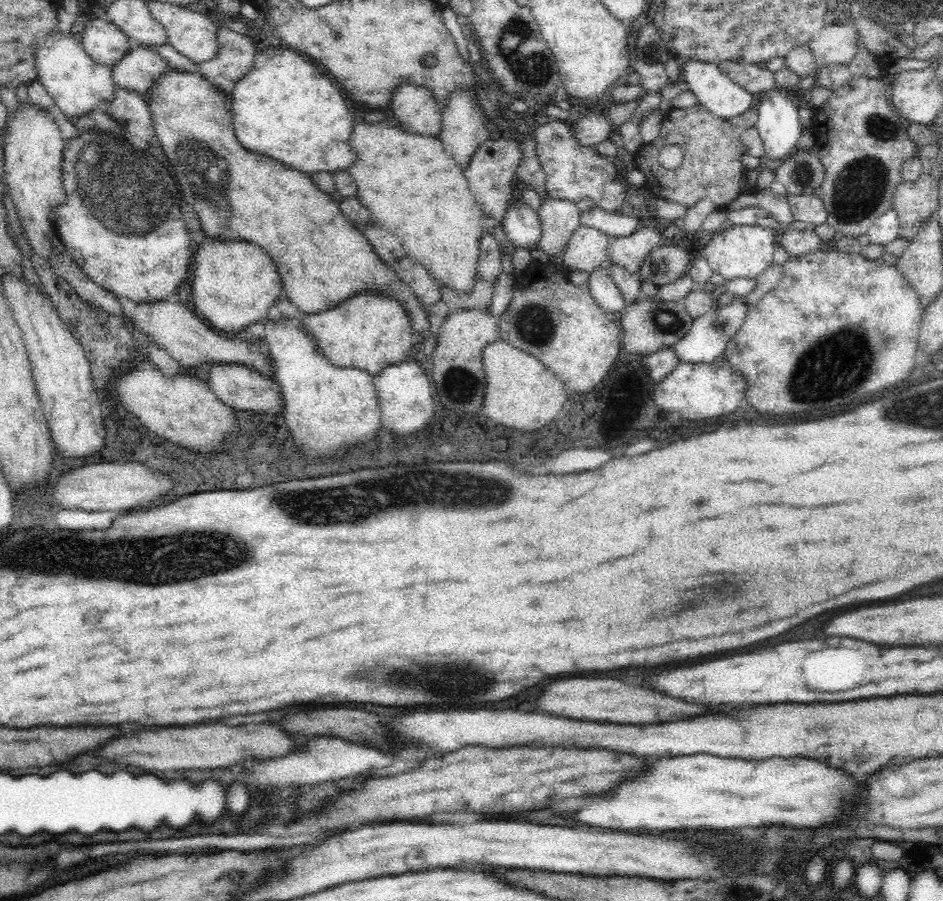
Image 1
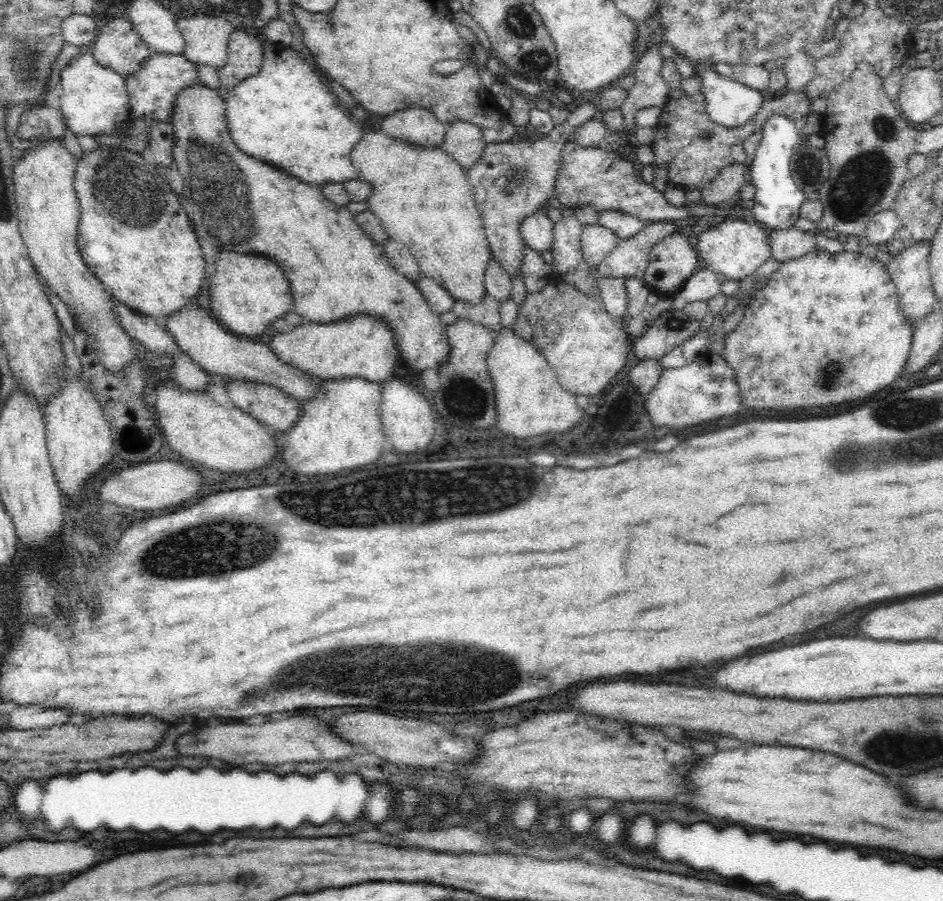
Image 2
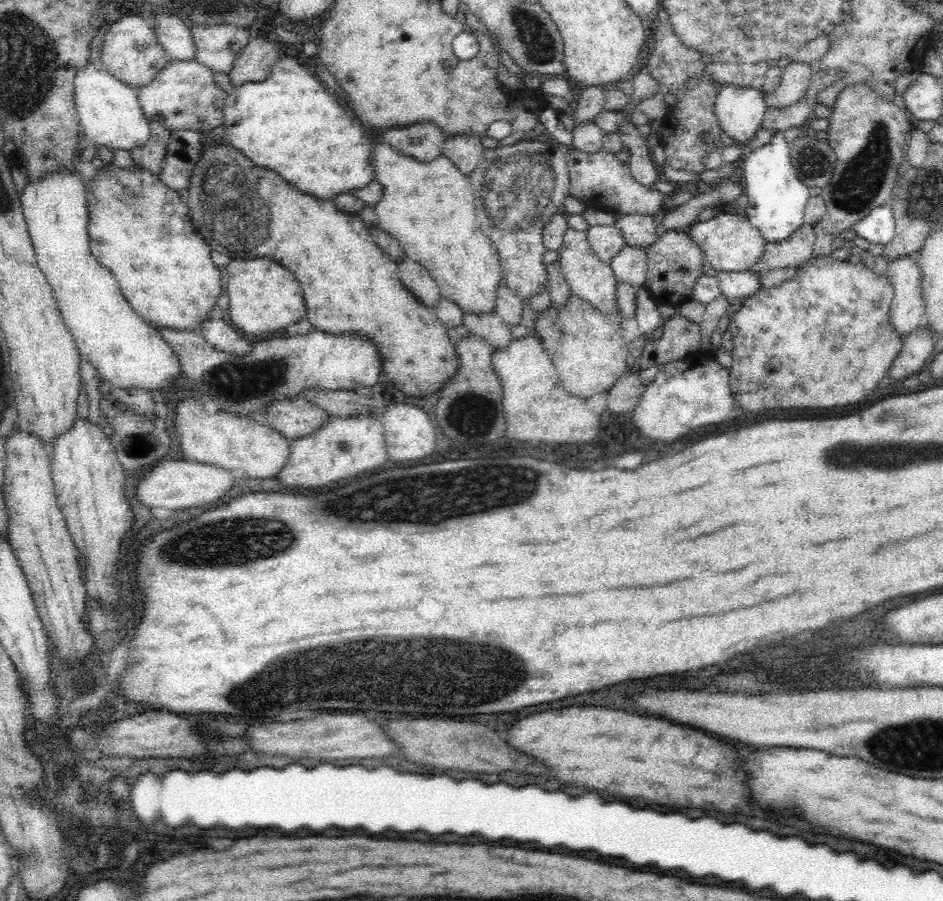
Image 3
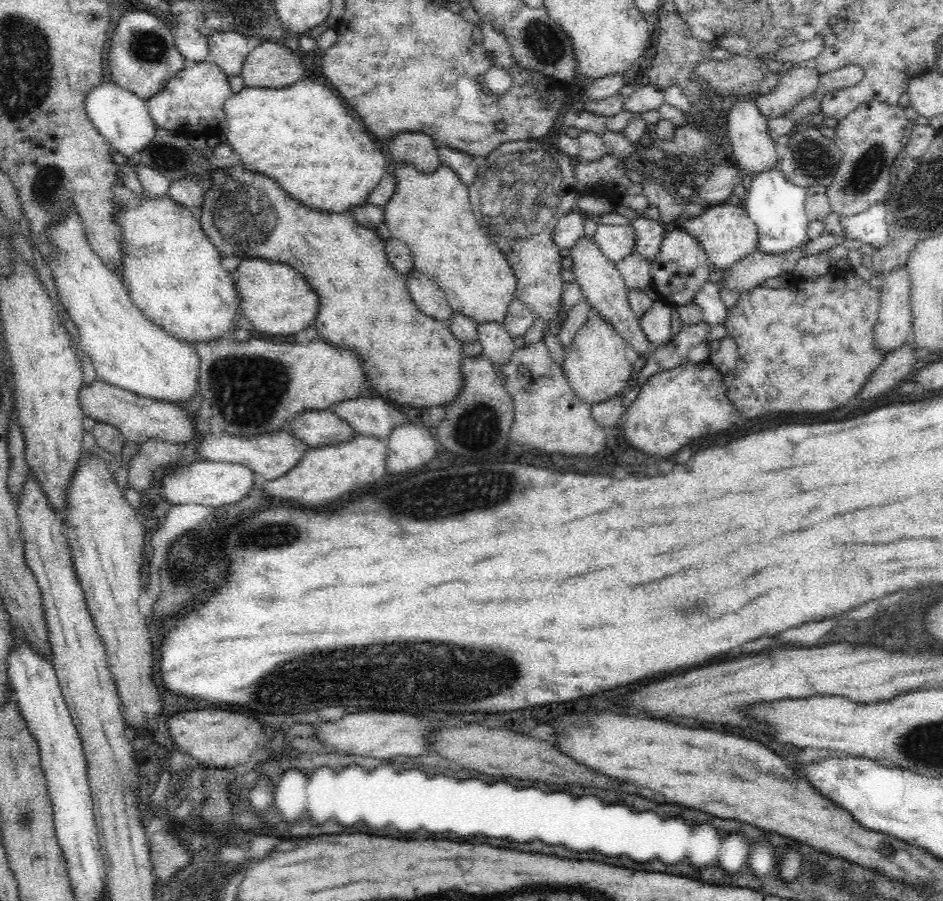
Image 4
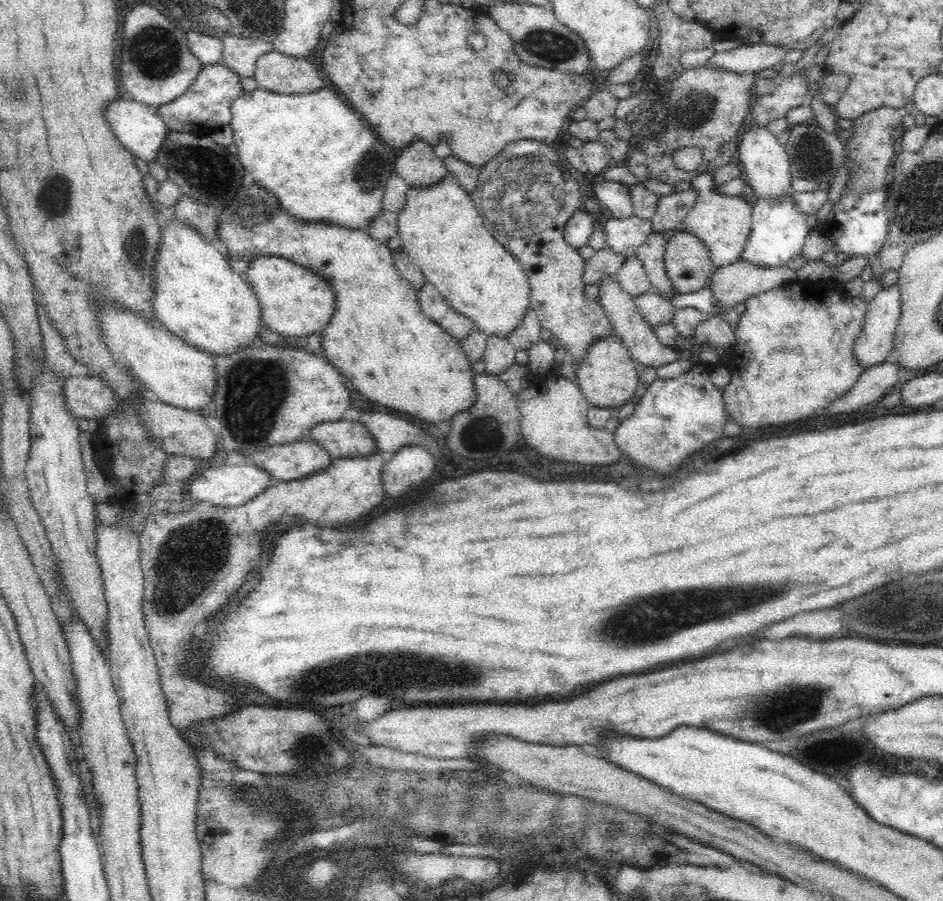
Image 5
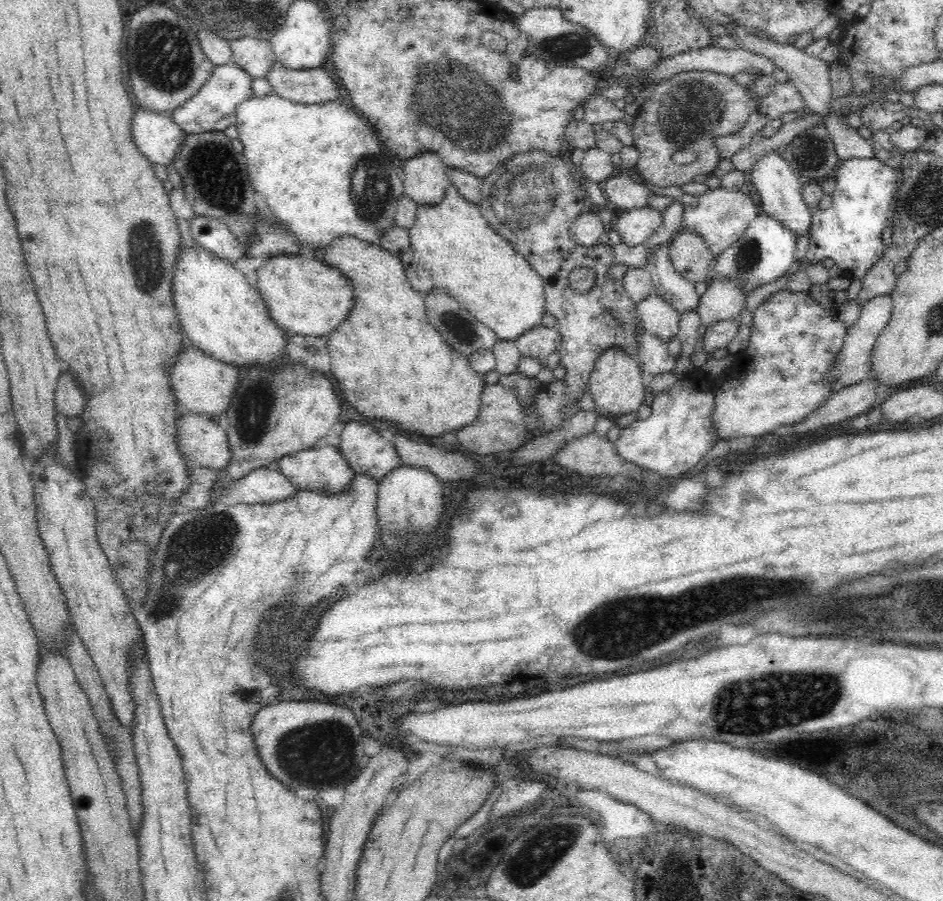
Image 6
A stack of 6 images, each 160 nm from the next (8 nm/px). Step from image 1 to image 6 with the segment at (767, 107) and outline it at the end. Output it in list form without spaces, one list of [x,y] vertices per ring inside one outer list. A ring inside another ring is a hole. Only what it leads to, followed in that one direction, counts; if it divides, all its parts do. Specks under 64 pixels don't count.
[[[758,210],[758,216],[751,220],[744,235],[719,254],[716,264],[721,278],[731,278],[739,284],[745,284],[747,290],[754,290],[762,284],[780,278],[795,260],[796,241],[798,237],[780,222],[772,218],[767,212]]]

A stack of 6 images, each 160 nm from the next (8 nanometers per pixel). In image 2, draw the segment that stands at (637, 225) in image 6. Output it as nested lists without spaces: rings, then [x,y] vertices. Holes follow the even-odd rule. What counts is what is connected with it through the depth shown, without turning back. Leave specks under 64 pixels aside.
[[[586,225],[580,236],[580,249],[586,265],[598,266],[612,252],[620,238],[604,226]]]

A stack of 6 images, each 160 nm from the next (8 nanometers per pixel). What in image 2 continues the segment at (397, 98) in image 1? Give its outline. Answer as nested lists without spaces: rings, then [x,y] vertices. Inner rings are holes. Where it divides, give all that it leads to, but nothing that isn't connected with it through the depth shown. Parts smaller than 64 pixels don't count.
[[[412,106],[386,116],[380,129],[392,138],[416,146],[439,146],[444,142],[447,125],[440,122],[427,108]]]

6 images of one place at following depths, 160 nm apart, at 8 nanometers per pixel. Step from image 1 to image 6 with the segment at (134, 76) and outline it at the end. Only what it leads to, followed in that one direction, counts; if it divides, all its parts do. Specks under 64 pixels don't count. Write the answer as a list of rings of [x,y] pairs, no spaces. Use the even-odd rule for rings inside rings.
[[[236,63],[214,66],[212,73],[196,94],[192,94],[184,104],[174,108],[170,113],[172,120],[188,134],[199,132],[223,131],[236,123],[236,106],[253,96],[252,78]]]

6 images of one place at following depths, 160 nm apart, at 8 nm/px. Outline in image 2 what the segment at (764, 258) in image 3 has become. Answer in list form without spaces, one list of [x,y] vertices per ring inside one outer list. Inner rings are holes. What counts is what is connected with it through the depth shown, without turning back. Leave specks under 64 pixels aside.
[[[797,227],[768,230],[771,256],[778,262],[804,256],[816,249],[814,235]]]

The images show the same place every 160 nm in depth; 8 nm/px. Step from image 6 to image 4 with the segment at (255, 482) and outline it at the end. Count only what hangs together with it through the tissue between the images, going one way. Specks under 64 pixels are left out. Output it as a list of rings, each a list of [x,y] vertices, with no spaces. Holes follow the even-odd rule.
[[[192,460],[187,465],[177,466],[170,474],[160,478],[160,496],[172,505],[200,504],[202,506],[224,506],[234,504],[250,492],[254,473],[246,466],[230,462]]]

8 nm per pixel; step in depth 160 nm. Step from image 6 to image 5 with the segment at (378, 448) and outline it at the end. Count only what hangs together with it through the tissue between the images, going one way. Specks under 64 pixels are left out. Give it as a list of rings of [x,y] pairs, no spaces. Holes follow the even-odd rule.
[[[358,421],[313,424],[307,439],[324,448],[331,459],[364,457],[378,450],[372,434]]]

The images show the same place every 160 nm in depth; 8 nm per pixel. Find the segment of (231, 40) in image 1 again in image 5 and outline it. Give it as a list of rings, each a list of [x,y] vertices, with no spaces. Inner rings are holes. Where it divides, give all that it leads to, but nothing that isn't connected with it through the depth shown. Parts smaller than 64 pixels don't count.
[[[274,49],[256,58],[254,70],[252,78],[258,88],[278,94],[304,94],[326,86],[307,58],[288,56]]]

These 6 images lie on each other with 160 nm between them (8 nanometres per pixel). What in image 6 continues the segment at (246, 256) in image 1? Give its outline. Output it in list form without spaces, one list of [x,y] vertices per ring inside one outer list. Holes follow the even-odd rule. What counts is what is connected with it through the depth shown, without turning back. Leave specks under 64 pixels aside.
[[[272,254],[256,271],[256,290],[264,299],[272,322],[288,335],[301,334],[308,340],[330,334],[352,308],[352,285],[340,273],[312,254]]]

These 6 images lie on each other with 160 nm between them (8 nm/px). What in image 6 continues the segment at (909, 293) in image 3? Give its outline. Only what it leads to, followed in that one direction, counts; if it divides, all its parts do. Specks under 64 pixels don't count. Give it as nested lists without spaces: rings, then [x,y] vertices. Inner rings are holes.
[[[890,294],[875,296],[861,305],[860,316],[853,325],[847,328],[843,347],[836,354],[833,367],[829,370],[829,378],[838,382],[839,386],[850,386],[870,376],[872,351],[876,339],[890,320],[893,300]]]

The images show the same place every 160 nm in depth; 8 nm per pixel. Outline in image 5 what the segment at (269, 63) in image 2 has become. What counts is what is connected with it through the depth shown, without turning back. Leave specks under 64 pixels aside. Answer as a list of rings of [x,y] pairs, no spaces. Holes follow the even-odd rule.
[[[260,88],[252,90],[252,92],[243,92],[240,94],[240,96],[238,96],[238,98],[235,98],[231,102],[230,125],[233,130],[233,144],[237,148],[239,161],[243,165],[243,168],[247,168],[250,170],[250,172],[252,172],[252,176],[254,176],[256,184],[260,184],[260,186],[264,186],[266,190],[270,190],[272,194],[276,194],[276,196],[278,196],[278,200],[280,200],[280,204],[284,206],[284,210],[292,212],[292,214],[294,214],[296,218],[300,219],[300,221],[304,221],[304,223],[328,222],[332,224],[339,224],[344,228],[365,229],[366,226],[368,226],[368,223],[370,223],[379,214],[378,212],[383,210],[380,202],[382,202],[382,196],[384,196],[384,186],[386,186],[386,180],[388,180],[388,176],[392,174],[392,160],[390,160],[390,156],[388,156],[388,148],[386,148],[386,143],[384,143],[382,140],[378,140],[377,135],[374,132],[370,132],[370,130],[366,130],[366,128],[362,126],[362,120],[358,118],[358,114],[354,114],[354,110],[352,110],[350,106],[346,106],[346,104],[344,104],[344,102],[338,98],[338,94],[336,94],[336,92],[332,92],[332,90],[328,90],[328,88],[320,88],[320,90],[314,90],[304,94],[278,94],[269,90],[262,90]]]

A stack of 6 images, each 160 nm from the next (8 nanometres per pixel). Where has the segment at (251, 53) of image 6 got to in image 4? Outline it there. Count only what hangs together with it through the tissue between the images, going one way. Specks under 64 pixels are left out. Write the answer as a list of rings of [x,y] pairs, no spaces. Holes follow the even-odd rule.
[[[234,31],[217,32],[208,36],[208,60],[218,65],[227,76],[240,75],[246,54],[254,50],[259,40],[253,35]]]

